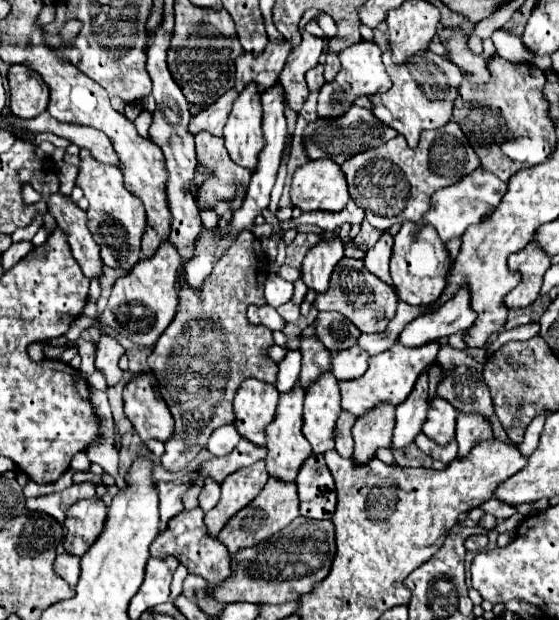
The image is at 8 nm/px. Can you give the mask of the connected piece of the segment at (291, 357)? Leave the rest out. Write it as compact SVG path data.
M289 350L285 355L285 359L277 363L279 371L277 371L277 383L275 383L275 387L279 391L291 389L291 385L297 381L299 371L301 371L301 361L302 356L299 350Z

